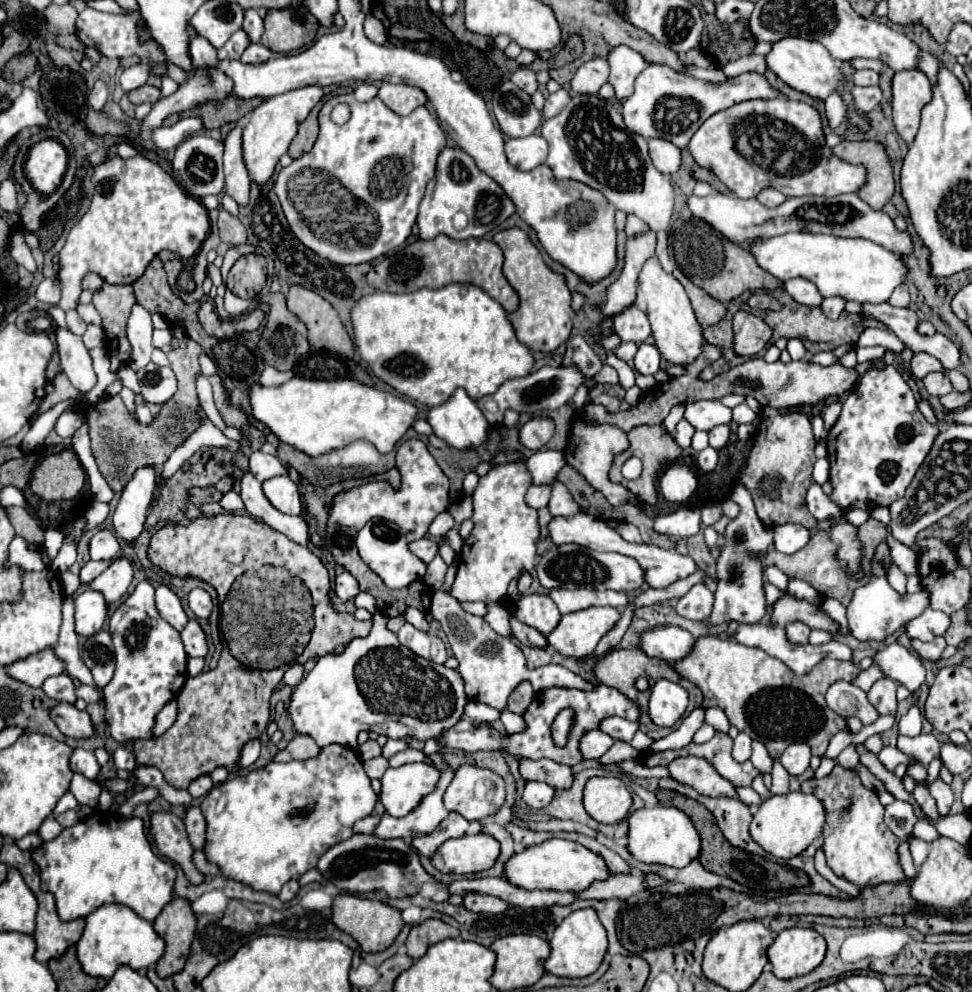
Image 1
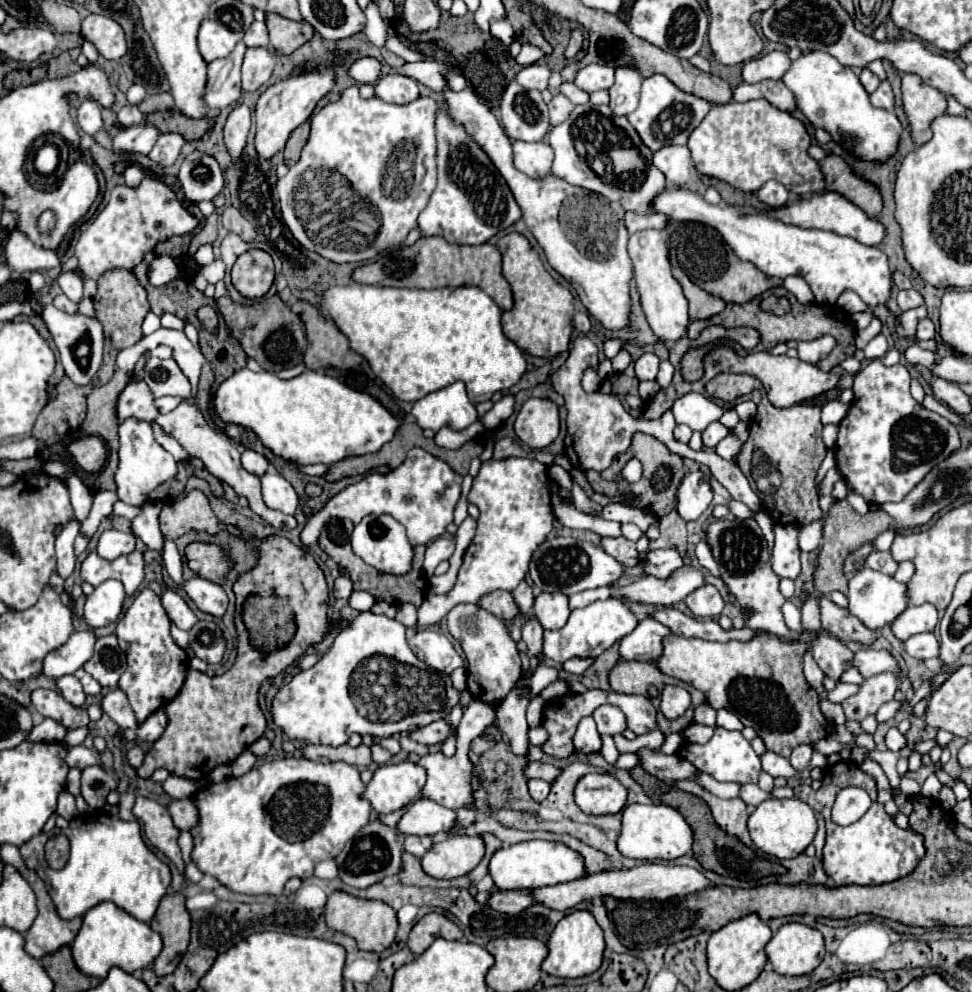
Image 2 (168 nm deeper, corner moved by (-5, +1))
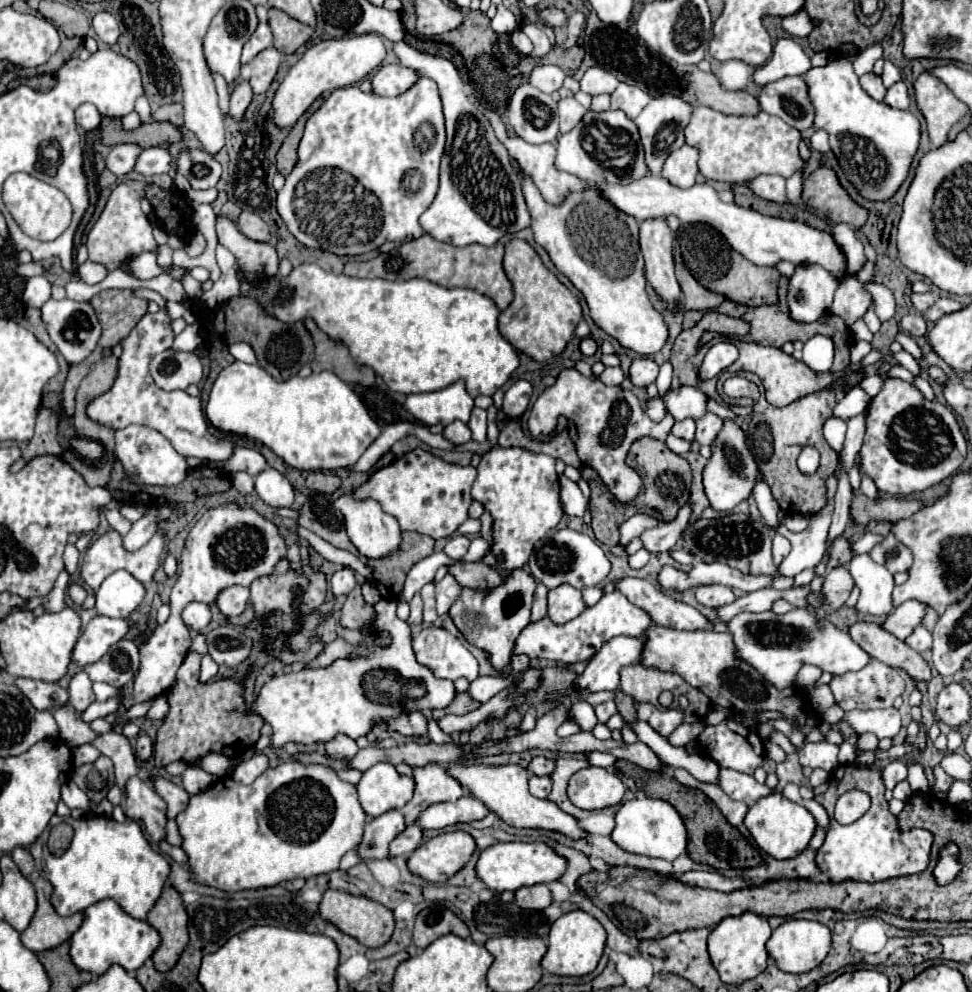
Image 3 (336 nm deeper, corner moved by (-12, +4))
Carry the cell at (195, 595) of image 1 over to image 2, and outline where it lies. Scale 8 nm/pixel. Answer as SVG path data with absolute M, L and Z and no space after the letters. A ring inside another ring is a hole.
M190 578L188 582L184 582L184 590L202 612L212 614L216 618L224 616L228 598L220 584L204 580L204 578Z

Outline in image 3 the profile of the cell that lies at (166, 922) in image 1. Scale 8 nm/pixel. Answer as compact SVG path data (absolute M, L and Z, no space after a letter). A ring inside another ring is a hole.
M169 883L163 887L161 897L147 913L147 923L155 927L161 935L161 945L151 957L155 969L169 971L177 963L185 945L189 943L187 911L183 907L181 895Z

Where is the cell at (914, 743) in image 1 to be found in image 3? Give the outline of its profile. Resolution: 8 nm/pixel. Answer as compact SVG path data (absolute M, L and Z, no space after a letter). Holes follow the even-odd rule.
M889 707L889 709L853 709L853 711L845 711L843 721L857 733L873 733L879 739L883 737L895 737L901 729L901 715L897 709Z

